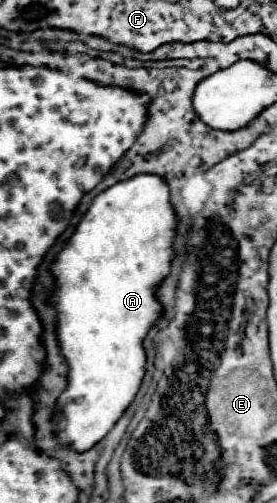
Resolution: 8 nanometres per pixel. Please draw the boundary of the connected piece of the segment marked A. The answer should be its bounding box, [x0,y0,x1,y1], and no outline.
[52,175,178,451]

